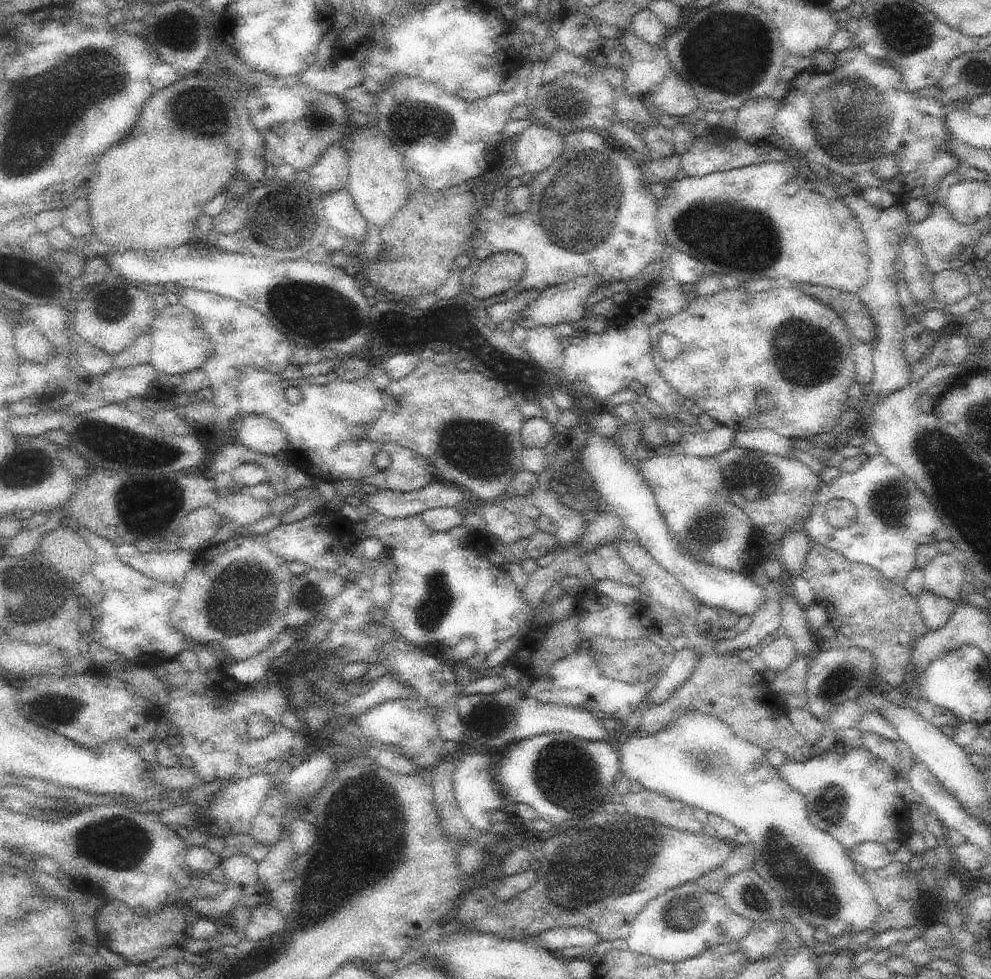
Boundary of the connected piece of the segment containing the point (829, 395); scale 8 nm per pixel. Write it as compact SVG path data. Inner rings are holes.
M794 284L788 288L776 287L766 289L765 291L756 291L755 293L751 293L744 289L743 286L740 286L740 288L735 288L734 290L723 288L708 296L692 295L689 305L682 312L678 312L666 320L653 324L649 330L649 337L654 362L658 370L662 373L664 380L682 396L699 404L703 409L702 412L708 414L710 418L719 422L720 425L724 424L730 427L736 433L744 430L772 429L780 436L786 438L808 439L821 433L830 432L840 422L842 412L849 408L848 390L850 390L850 386L854 384L857 377L855 358L851 347L853 341L852 334L844 324L842 318L834 310L826 306L823 302L816 300L813 296L806 294ZM662 333L673 334L680 341L682 352L674 360L664 360L662 353L658 350L659 338L662 336ZM760 392L766 392L766 394L772 396L772 402L774 402L773 408L765 412L758 411L758 408L756 408L756 398L758 398Z

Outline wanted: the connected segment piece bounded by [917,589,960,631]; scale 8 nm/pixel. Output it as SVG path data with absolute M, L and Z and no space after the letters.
M926 589L917 596L919 609L923 616L925 625L929 631L935 631L943 627L952 618L954 611L960 605L958 601L941 597Z

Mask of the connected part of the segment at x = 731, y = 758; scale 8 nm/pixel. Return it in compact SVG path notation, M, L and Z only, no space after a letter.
M688 710L656 734L641 738L634 734L623 735L618 742L618 751L623 776L630 782L637 780L646 789L669 799L717 814L744 831L757 852L756 872L769 882L784 903L794 906L812 926L824 926L834 937L852 937L868 928L875 928L881 910L863 875L854 871L855 862L850 852L831 834L810 822L804 795L780 778L778 769L768 760L767 751L739 737L721 718L699 710Z

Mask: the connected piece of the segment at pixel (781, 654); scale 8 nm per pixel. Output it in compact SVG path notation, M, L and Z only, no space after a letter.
M788 635L765 641L757 651L758 656L765 662L767 668L777 673L794 664L799 655L794 642L790 640Z

